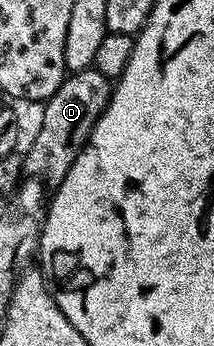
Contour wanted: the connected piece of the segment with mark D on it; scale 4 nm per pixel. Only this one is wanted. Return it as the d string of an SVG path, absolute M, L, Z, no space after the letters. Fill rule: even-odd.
M94 67L68 74L61 87L45 102L42 128L33 146L22 154L23 172L28 178L42 179L48 188L56 189L64 181L76 155L88 141L97 119L111 98L112 80Z

